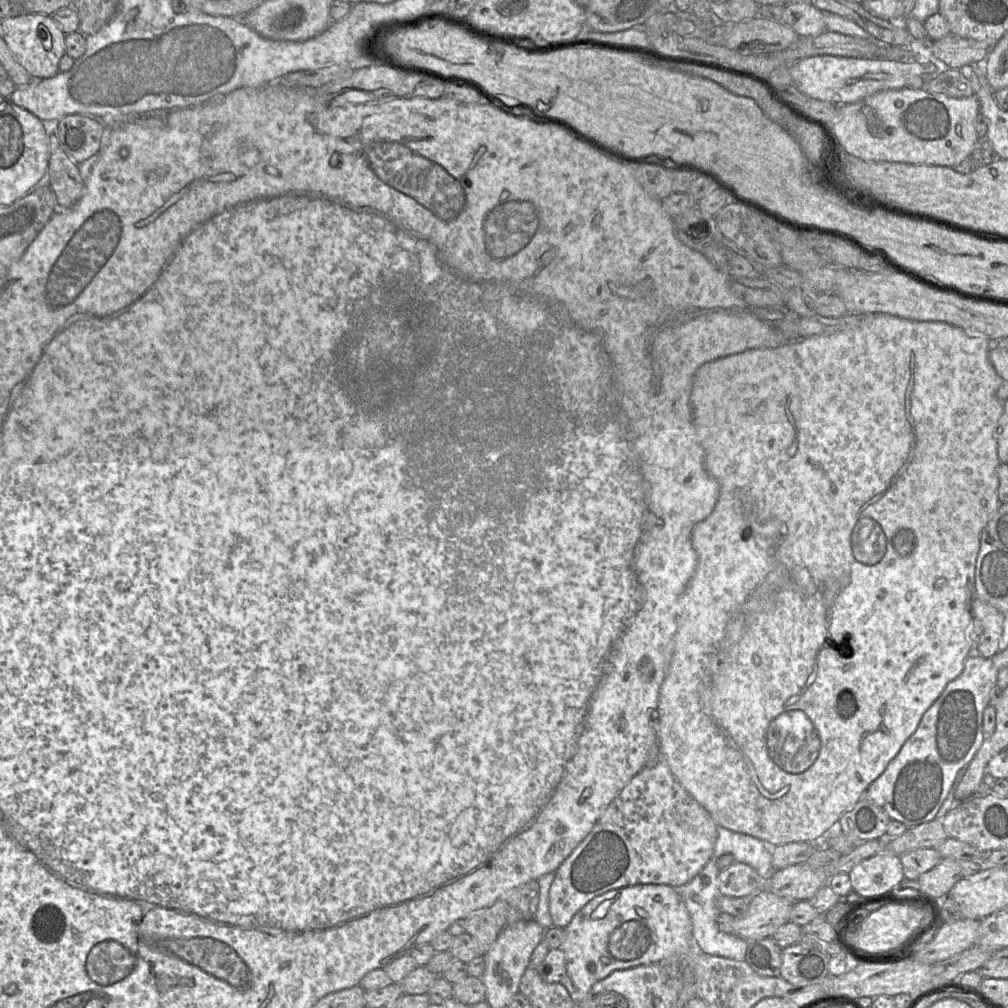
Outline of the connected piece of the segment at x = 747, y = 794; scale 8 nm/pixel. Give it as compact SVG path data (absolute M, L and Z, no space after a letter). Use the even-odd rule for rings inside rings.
M886 313L865 314L859 323L846 330L789 340L778 347L745 350L704 363L695 372L690 394L693 423L704 450L705 468L718 482L720 493L712 513L697 523L692 531L692 545L697 553L698 564L679 600L673 653L660 689L656 714L661 758L668 762L680 784L711 814L718 826L749 834L774 845L822 839L845 813L864 798L871 783L883 773L906 740L916 731L924 713L942 694L947 684L963 671L973 651L969 642L969 629L974 619L975 568L980 535L1000 505L997 470L1001 462L997 450L996 426L1004 402L997 397L1002 378L989 360L992 345L993 342L987 337L946 322L914 321Z

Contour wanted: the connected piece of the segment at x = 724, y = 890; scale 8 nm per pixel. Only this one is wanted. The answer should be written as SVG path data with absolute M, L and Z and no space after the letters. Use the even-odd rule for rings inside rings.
M735 862L720 871L718 887L721 895L730 897L752 897L764 887L764 881L751 866Z

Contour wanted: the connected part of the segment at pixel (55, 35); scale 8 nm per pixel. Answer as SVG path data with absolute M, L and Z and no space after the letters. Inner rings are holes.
M23 14L1 20L3 38L21 66L32 79L46 79L59 72L59 63L65 54L66 34L51 15Z

